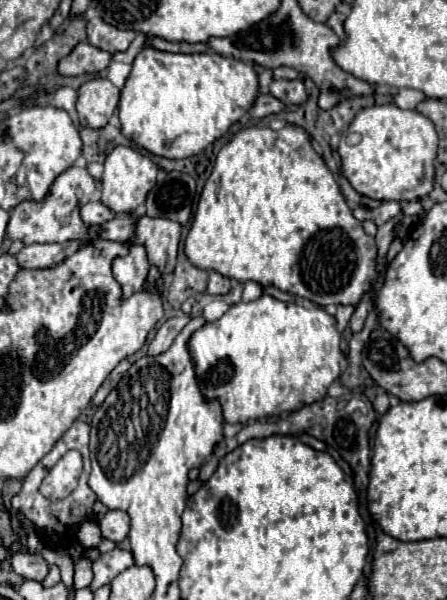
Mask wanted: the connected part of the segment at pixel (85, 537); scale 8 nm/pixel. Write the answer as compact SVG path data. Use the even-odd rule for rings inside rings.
M86 519L76 534L78 542L85 548L98 546L102 540L101 531L97 522Z

